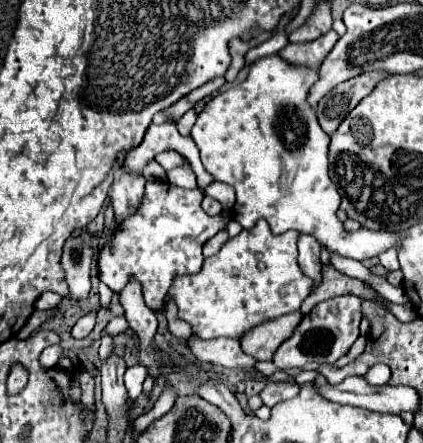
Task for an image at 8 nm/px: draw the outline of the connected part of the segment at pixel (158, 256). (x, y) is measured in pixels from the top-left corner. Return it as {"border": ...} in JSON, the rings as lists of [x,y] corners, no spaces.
{"border":[[[149,181],[137,211],[121,225],[115,221],[115,233],[97,251],[97,277],[101,283],[119,293],[133,275],[141,283],[145,305],[153,311],[161,311],[173,279],[177,275],[199,273],[203,265],[203,243],[227,227],[221,215],[211,217],[203,211],[202,198],[204,193],[197,187],[181,189],[169,181]]]}

